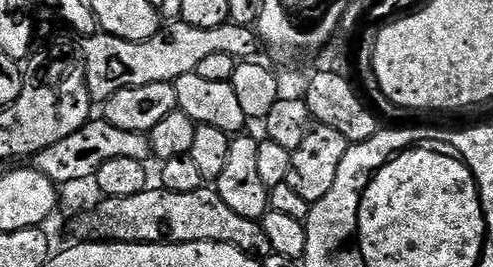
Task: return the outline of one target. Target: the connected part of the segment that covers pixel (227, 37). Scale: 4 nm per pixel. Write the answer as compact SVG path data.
M172 20L164 24L159 33L153 35L153 39L126 41L97 31L91 37L82 38L81 44L83 44L83 53L81 52L83 78L87 81L87 89L91 93L92 102L102 103L125 87L141 87L162 81L174 83L181 75L194 73L197 63L201 63L201 59L205 59L208 55L229 55L236 59L250 58L254 54L251 52L254 51L255 45L257 46L257 33L254 28L245 25L228 23L221 27L193 27L184 21Z

